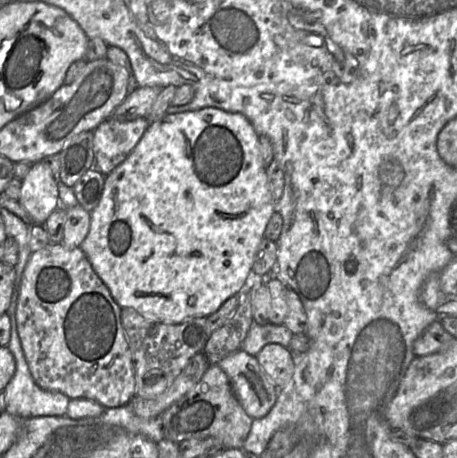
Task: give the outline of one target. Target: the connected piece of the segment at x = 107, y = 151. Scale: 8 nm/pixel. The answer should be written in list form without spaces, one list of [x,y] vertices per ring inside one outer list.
[[[145,117],[132,121],[108,118],[101,122],[93,131],[94,167],[108,175],[129,156],[149,124]]]

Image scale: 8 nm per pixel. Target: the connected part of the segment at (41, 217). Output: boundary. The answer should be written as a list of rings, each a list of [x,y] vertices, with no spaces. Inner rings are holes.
[[[42,161],[31,164],[22,180],[18,201],[38,225],[44,225],[52,212],[61,206],[58,183],[51,169]]]

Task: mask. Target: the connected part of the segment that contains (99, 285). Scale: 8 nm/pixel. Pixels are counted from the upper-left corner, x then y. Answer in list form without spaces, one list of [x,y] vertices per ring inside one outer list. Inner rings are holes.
[[[50,243],[46,247],[33,252],[22,275],[16,306],[16,320],[24,355],[36,384],[45,390],[63,393],[70,399],[87,399],[98,402],[105,409],[122,407],[128,404],[135,397],[135,374],[131,349],[122,326],[121,313],[122,308],[114,300],[109,288],[97,275],[80,247],[68,248],[62,243]]]

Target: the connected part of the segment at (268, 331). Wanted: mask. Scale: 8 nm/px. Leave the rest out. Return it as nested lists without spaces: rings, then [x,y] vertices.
[[[253,321],[240,350],[249,355],[256,356],[267,344],[276,343],[286,348],[289,347],[293,333],[284,324],[259,325]]]

